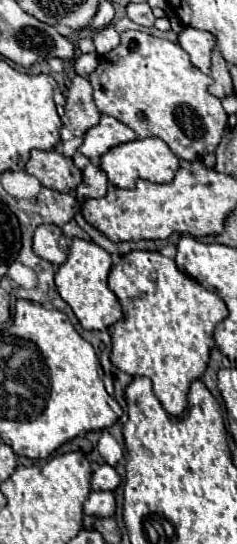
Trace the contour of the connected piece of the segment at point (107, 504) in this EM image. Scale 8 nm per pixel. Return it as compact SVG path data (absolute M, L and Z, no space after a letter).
M92 492L88 500L84 502L84 514L104 518L104 516L114 516L114 494L112 492Z

